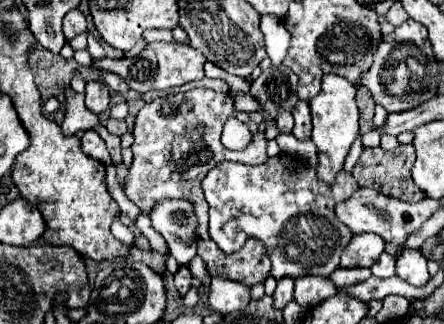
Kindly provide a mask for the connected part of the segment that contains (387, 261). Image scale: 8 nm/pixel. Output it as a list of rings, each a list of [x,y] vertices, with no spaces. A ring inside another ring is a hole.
[[[382,253],[380,259],[372,265],[372,275],[376,277],[392,277],[394,275],[394,265],[396,265],[396,257]]]

